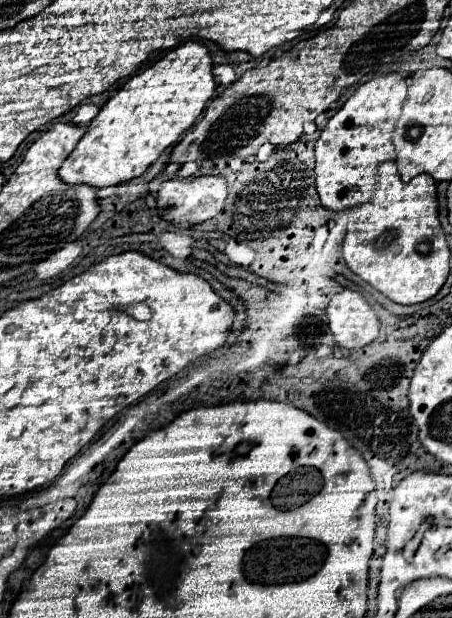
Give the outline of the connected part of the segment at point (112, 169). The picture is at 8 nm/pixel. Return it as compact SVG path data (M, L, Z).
M188 41L168 51L144 73L130 77L100 109L88 123L84 137L58 169L58 177L68 185L90 185L94 189L140 177L166 147L174 145L192 127L214 91L212 59L202 43Z

